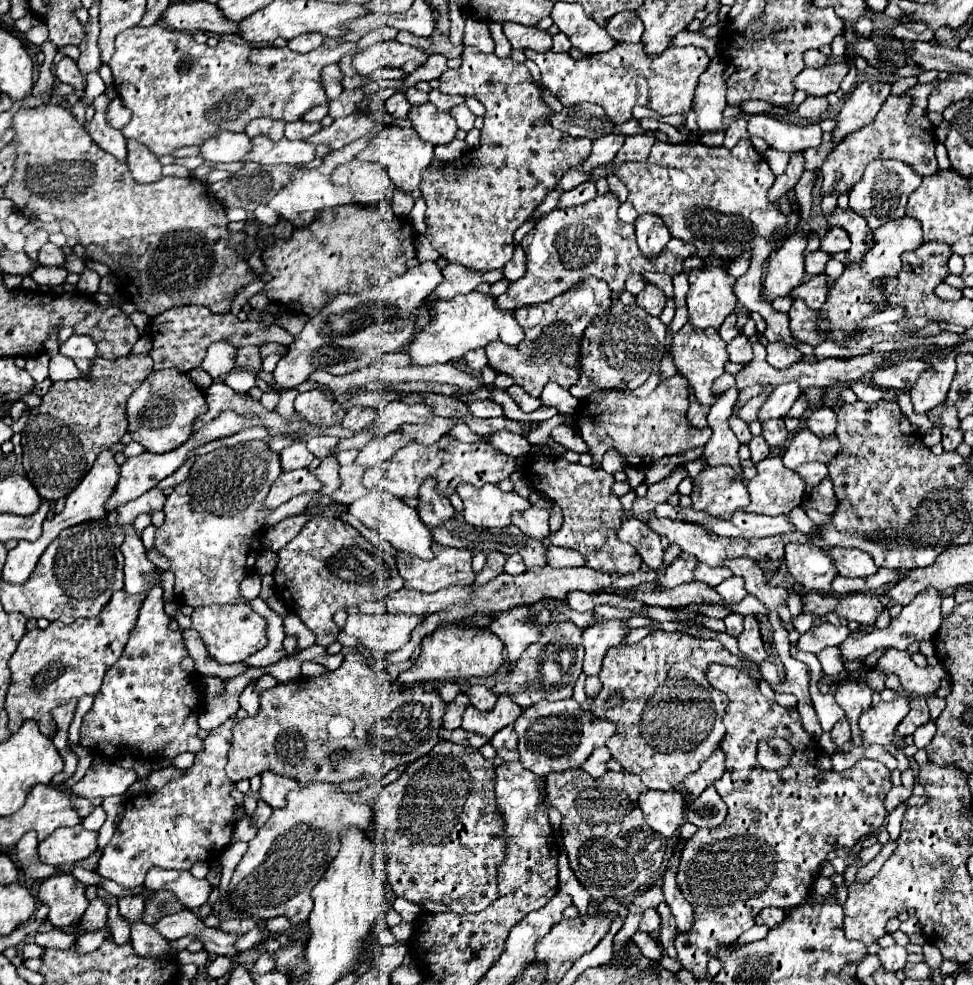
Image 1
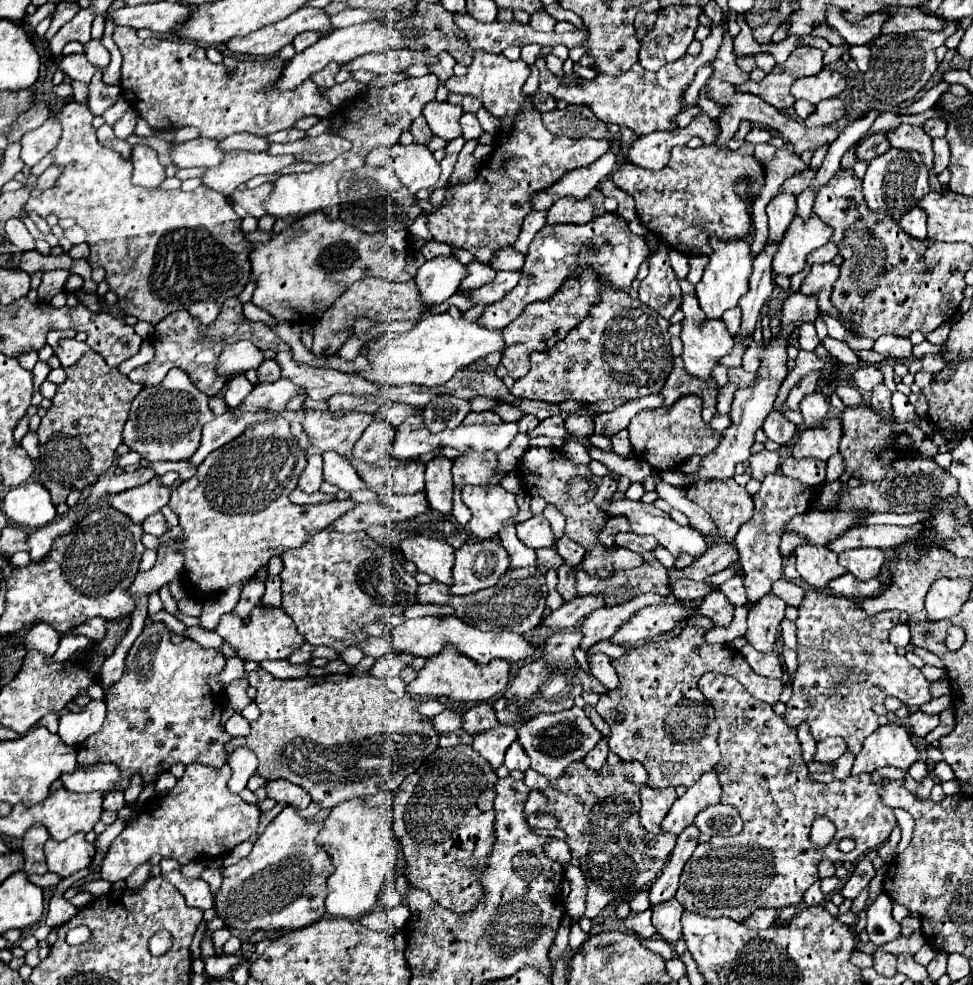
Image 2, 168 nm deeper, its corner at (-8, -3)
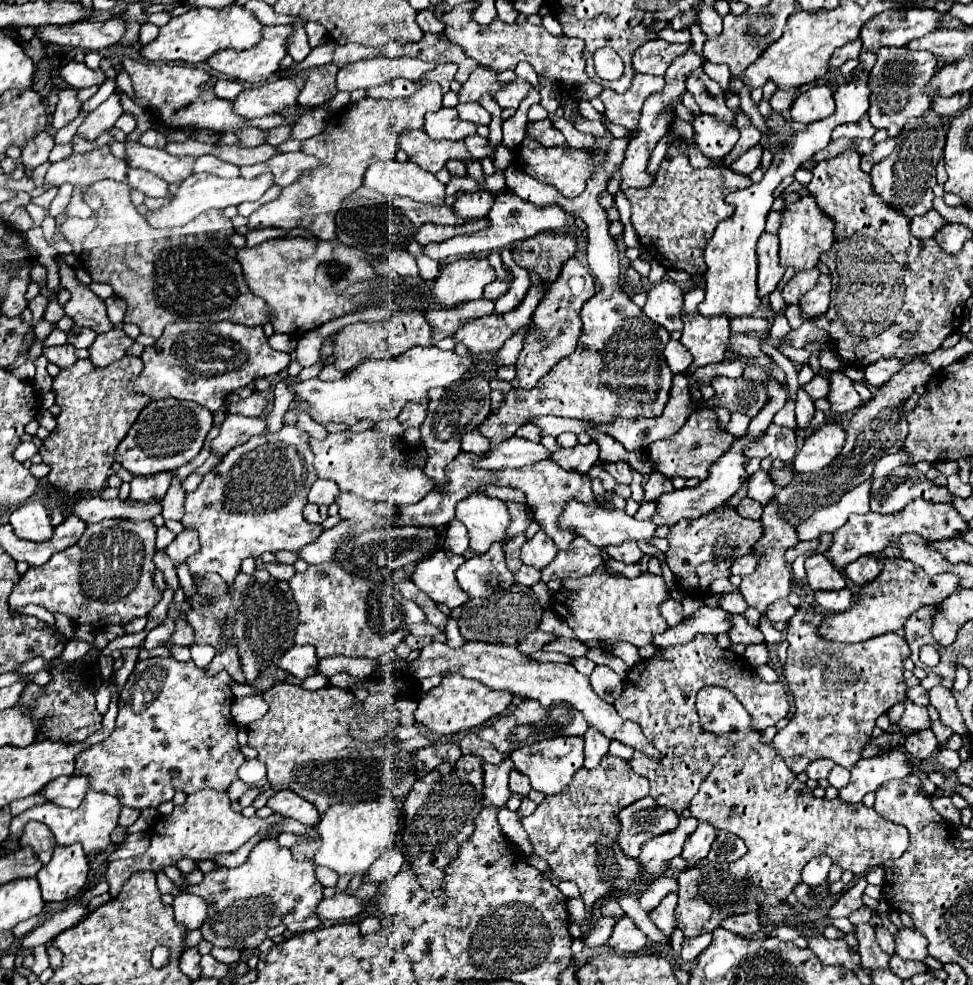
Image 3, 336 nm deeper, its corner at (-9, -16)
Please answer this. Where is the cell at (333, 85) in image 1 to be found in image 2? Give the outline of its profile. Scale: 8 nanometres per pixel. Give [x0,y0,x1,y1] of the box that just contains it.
[309,63,341,87]

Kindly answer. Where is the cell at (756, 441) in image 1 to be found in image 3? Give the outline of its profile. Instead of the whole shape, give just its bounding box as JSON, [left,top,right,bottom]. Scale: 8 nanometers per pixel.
[748,470,776,506]

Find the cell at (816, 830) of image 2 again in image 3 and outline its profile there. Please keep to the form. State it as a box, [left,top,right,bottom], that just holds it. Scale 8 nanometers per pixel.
[802,854,832,888]

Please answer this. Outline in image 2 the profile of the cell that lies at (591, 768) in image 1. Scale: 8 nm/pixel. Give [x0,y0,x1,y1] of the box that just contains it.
[585,739,609,769]

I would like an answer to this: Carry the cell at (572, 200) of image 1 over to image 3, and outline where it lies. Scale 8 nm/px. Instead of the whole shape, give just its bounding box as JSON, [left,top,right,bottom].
[514,232,578,282]

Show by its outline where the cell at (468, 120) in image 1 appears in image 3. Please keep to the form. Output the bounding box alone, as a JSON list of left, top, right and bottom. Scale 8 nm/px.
[464,134,494,160]

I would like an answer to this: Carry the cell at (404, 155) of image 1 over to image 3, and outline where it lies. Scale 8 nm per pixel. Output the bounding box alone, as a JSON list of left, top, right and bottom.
[364,162,444,206]

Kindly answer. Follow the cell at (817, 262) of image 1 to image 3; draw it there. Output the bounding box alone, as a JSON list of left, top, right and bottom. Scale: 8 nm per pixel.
[800,276,830,318]

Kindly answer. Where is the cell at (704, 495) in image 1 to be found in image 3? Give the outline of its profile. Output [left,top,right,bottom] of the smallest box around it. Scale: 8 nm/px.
[666,506,762,598]

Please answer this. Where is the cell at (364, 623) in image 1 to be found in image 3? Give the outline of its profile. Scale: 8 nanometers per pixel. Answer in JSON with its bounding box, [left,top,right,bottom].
[414,642,660,758]

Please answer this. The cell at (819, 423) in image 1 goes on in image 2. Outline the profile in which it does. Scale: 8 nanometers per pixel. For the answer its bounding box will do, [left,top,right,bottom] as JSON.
[799,393,829,427]

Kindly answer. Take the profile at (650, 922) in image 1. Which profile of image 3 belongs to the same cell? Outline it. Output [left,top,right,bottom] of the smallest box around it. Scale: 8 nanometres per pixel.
[608,916,648,954]

